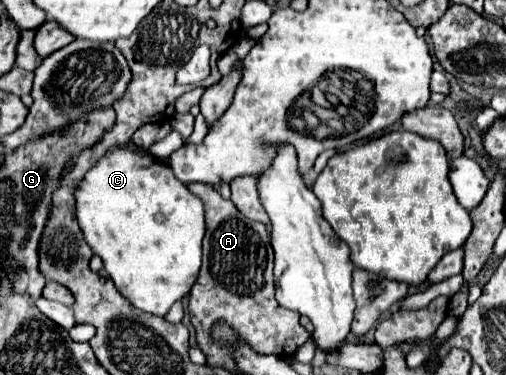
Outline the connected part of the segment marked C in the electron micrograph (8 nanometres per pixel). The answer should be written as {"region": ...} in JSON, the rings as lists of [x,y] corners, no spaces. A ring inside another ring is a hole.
{"region":[[[117,148],[103,156],[81,180],[77,192],[77,220],[85,234],[85,242],[103,260],[109,278],[117,290],[139,310],[165,316],[169,308],[189,294],[201,268],[201,240],[205,234],[203,202],[179,182],[173,170],[159,158]]]}

